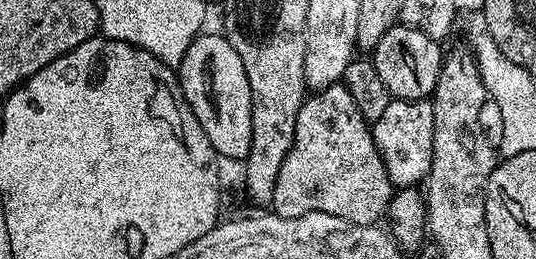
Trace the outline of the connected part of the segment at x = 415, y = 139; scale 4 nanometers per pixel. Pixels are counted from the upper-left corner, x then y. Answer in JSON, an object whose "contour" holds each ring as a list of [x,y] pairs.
{"contour":[[[390,100],[383,116],[372,123],[373,139],[389,173],[389,181],[397,188],[413,188],[424,183],[433,163],[433,103]]]}

